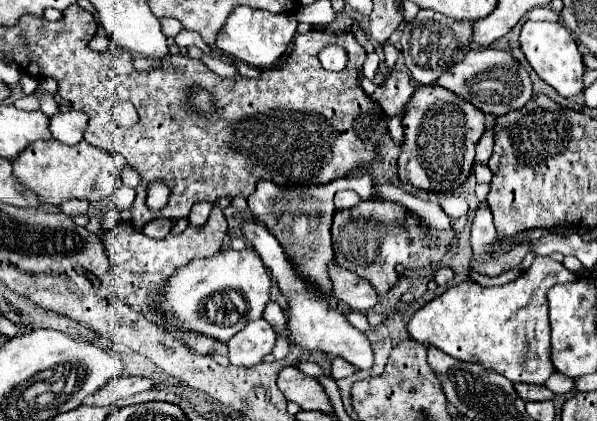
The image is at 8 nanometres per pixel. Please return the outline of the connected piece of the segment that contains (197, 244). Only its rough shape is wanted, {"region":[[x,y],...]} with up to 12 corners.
{"region":[[219,206],[201,228],[149,238],[129,224],[105,234],[117,296],[147,320],[151,296],[179,266],[215,256]]}

